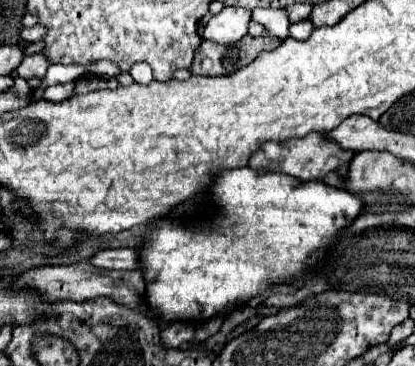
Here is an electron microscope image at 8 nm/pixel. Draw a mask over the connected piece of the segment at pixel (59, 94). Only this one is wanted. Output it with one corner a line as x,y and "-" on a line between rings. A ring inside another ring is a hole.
74,82
68,84
56,84
56,86
46,86
42,98
50,102
62,102
74,94

